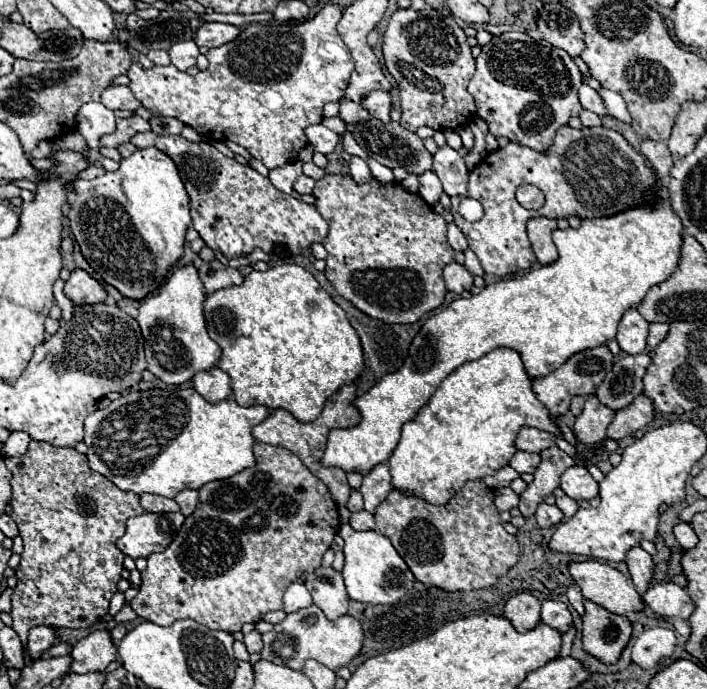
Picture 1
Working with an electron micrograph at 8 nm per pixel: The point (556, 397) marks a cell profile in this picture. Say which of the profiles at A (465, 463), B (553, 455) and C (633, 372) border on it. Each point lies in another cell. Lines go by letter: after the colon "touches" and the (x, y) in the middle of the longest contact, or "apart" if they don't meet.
A: touches (540, 400)
B: apart
C: touches (606, 375)

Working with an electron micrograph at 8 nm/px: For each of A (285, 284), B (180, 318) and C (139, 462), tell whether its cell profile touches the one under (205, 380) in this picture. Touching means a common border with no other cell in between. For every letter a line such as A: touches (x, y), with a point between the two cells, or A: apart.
A: touches (229, 378)
B: touches (202, 370)
C: touches (209, 400)

